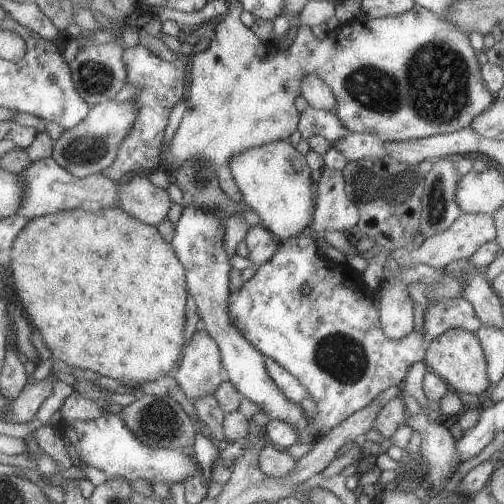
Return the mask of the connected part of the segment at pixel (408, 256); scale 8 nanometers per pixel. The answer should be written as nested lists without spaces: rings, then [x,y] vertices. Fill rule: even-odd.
[[[482,213],[461,214],[454,220],[452,226],[450,226],[446,232],[440,232],[440,234],[436,234],[436,236],[425,238],[420,248],[416,248],[416,250],[397,248],[392,250],[392,252],[388,252],[387,256],[402,268],[410,268],[410,266],[418,266],[418,264],[427,264],[432,268],[443,271],[444,266],[448,266],[448,264],[456,262],[456,260],[470,259],[478,248],[482,248],[484,244],[492,242],[493,240],[497,240],[497,228],[492,215]]]

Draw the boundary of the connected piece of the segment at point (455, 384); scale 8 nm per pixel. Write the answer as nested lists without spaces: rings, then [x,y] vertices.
[[[448,330],[440,336],[431,338],[425,354],[425,362],[430,370],[438,374],[449,388],[458,393],[486,395],[489,391],[488,364],[476,333],[467,330]]]

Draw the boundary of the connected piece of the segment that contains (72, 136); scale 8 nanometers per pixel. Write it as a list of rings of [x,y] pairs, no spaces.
[[[109,100],[91,106],[86,118],[74,128],[65,130],[57,140],[53,157],[75,177],[84,178],[103,173],[117,160],[118,146],[130,134],[130,128],[138,114],[138,102]]]

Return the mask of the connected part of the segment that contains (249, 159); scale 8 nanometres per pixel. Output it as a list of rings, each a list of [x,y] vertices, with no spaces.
[[[290,141],[270,142],[230,156],[231,175],[243,194],[243,201],[256,210],[262,224],[278,236],[281,244],[292,240],[300,232],[310,231],[315,206],[311,169],[306,158],[292,146]]]

